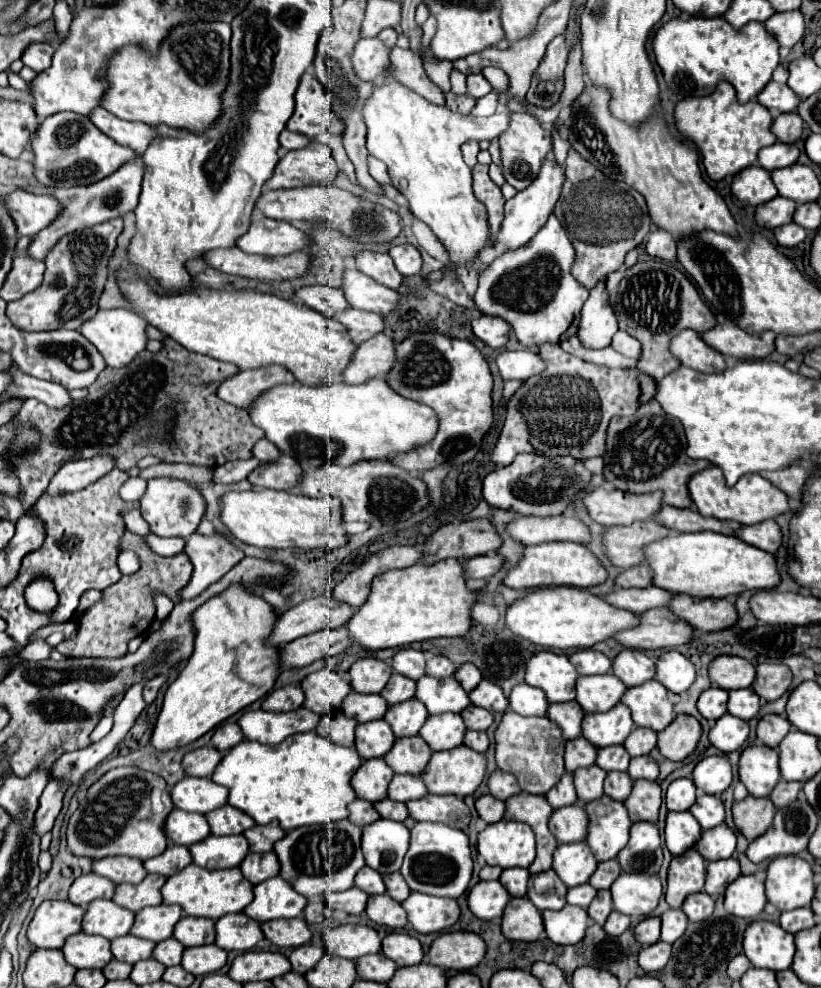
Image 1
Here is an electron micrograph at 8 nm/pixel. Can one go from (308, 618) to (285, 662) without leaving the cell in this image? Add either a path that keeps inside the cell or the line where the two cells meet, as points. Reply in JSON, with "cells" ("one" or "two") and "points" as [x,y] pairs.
{"cells":"two","points":[[279,647],[302,638],[302,636],[320,632],[320,630],[336,629],[346,625]]}

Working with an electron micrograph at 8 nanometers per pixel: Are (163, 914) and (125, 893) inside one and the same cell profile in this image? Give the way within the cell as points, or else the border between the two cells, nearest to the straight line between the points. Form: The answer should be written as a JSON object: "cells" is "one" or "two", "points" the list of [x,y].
{"cells":"two","points":[[135,913],[140,912],[140,910],[143,910],[144,908],[158,906],[158,904],[163,903]]}

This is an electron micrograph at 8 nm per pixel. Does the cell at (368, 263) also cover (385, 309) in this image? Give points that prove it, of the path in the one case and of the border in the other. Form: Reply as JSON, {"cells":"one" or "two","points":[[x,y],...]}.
{"cells":"two","points":[[353,265],[360,272],[362,272],[362,274],[370,276],[370,278],[372,280],[375,280],[378,284],[383,284],[385,287],[398,291]]}

